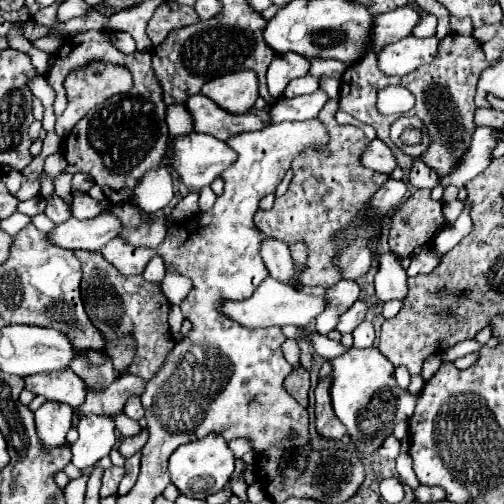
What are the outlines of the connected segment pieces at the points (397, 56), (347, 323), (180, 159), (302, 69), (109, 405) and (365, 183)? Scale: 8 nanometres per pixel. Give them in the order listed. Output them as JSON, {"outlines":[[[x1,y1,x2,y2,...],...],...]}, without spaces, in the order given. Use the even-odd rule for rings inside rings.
{"outlines":[[[406,36,394,44,388,44,378,54,378,68,388,76,404,76,414,68,434,60,438,48,436,36,414,38]],[[356,300,356,304,352,304,352,308,340,318,340,324,336,326,338,332,342,334,348,334,348,332,354,332,354,328,366,318,366,302,364,300]],[[196,132,172,138,170,152,172,152,170,154,172,170,180,176,184,186,188,190,194,190,194,192,208,186,214,178,220,176,220,172,224,172,224,168,228,168,228,164,232,164,236,160,236,152,232,152,232,148,228,148,228,144,216,140,208,134,196,134]],[[286,52,286,54,276,54,270,68,268,68,268,90,272,96,280,98,284,88,288,86,290,80,308,74,308,58,296,54,296,52]],[[124,374,118,376,108,388,104,390,90,390,86,388,86,402,75,409,75,413,80,416,86,414,120,414,124,410,126,400,132,394,142,394,144,392,144,380,140,380,134,374]],[[328,100,318,115,330,132,328,148,302,152,294,162,294,176,290,180,288,192,274,200,274,206,266,212,258,210,254,224,266,238,284,240,286,244,304,242,308,248,308,264,300,272,302,286,322,286,332,288,340,280,340,272,332,266,332,232,338,232,342,226,350,224,354,216,366,206,368,196,376,192,386,180,388,174,372,172,360,164,360,152,368,146,368,140,360,128,340,126,334,118,338,110,338,100]]]}

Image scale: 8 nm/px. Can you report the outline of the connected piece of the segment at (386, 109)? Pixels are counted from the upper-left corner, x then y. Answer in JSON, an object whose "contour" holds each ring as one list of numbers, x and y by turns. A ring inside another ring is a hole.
{"contour":[[388,86,379,91,377,109,380,113,406,114,412,108,412,92,402,86]]}

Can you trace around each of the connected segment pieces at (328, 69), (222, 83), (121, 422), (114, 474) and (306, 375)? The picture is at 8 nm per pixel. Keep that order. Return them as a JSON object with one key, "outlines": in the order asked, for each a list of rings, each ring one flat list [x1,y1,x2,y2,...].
{"outlines":[[[310,58,310,74,320,78,320,76,330,76,330,78,342,78,346,70,346,64,334,58]],[[242,70,212,78,204,84,202,94,230,114,246,114,258,98,256,72]],[[118,416,118,418,116,418,116,430,118,430,124,438,136,436,136,434,142,432,140,424,138,424,138,422,130,422,128,416]],[[110,466,110,468,104,472,100,496,106,498,106,496,110,496,110,494,116,494,118,484,120,484,122,478,124,478,124,468,120,468,120,466]],[[300,366,300,368,294,368,288,376,286,376,286,382,284,382,284,388,286,392,300,404,300,406,308,406,308,388,310,388,310,372]]]}

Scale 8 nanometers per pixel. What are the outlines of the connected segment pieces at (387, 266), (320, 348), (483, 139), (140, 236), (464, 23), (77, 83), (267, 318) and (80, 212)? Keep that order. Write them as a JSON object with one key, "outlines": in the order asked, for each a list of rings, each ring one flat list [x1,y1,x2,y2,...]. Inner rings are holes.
{"outlines":[[[378,237,372,238,369,246,372,254,380,259,380,268,374,277,376,296,383,302,393,300,393,298,404,300,404,294,408,290,406,288,406,270,400,266,400,258,394,256,392,252,382,255,377,252,378,240]],[[312,334,310,340,312,340,316,352,318,352,320,356,328,358,328,360,330,360,332,356,340,356,342,352,348,350,348,348,344,348,340,342,334,342,334,340,330,340,328,336,322,336,322,334]],[[486,126,484,128,476,128,472,132,470,148,458,160,454,170,450,174,440,178,440,184,444,188,446,186,458,186,458,188,462,188,468,180,472,180,472,176,478,176,488,166,488,160,492,160,492,148,494,146,496,146,494,130,486,128]],[[128,202,115,204,111,207,112,213,122,220,118,236,130,246,146,246,156,248,162,244,166,236,166,216,164,212,156,212,152,222,144,222,140,212]],[[450,16,450,28,454,34,460,36,472,36,473,25,470,18,459,19,454,16]],[[92,62,84,68,72,72,66,78,64,86,66,86,66,92,68,92,68,108,56,120,56,134,60,134,60,136,66,136,78,120,82,120,88,112,91,112,112,96,126,96,128,90,132,88,132,74,124,66,112,66,112,64,106,64,106,62]],[[268,276,268,280,264,280,264,284,260,284,256,288,256,292,244,300,244,302,234,302,234,300,224,300,218,308,218,312,230,320,234,320,240,326,246,328,268,328,268,326,306,326,308,322,312,322,320,312,324,310,324,296,316,298,316,296,306,296,304,292,296,290,296,288,288,288,286,284,280,284,278,280,272,280]],[[72,192,74,196,74,204,72,204,72,214,78,220,88,220,88,218,96,218,104,212,110,212,110,208,100,208,96,200,92,200,88,194,84,192]]]}

